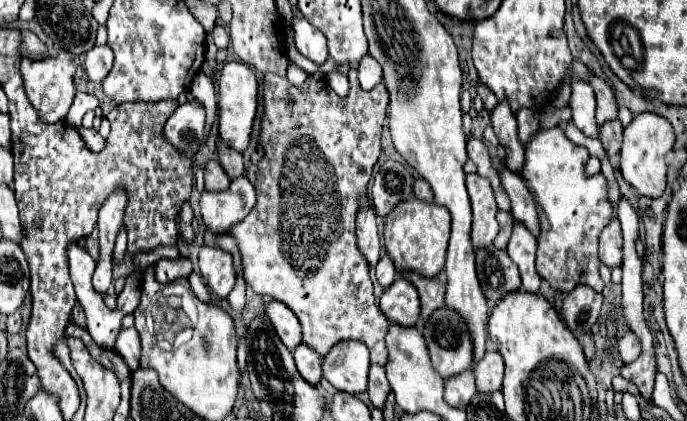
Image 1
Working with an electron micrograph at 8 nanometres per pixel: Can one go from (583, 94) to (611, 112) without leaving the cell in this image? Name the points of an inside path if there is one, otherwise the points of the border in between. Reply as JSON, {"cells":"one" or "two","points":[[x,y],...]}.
{"cells":"two","points":[[581,77],[582,80],[588,81],[592,85],[592,88],[594,89],[596,99],[595,117],[597,127],[599,127]]}

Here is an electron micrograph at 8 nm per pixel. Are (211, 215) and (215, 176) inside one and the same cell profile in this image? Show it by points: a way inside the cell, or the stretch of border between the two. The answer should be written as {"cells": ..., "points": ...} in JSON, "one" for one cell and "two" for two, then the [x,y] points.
{"cells":"two","points":[[205,189],[208,189],[209,191],[222,192],[222,190],[227,190],[230,187],[231,179]]}

